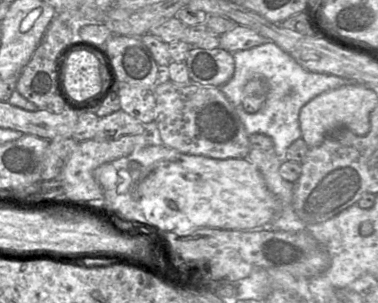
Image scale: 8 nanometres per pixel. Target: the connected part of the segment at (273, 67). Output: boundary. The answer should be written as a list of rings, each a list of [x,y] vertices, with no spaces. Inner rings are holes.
[[[272,41],[233,53],[235,70],[229,82],[220,87],[228,100],[236,107],[237,112],[246,124],[250,134],[259,133],[269,136],[274,145],[274,151],[283,157],[286,149],[297,139],[301,138],[299,113],[301,108],[310,100],[330,90],[334,90],[352,81],[335,75],[311,72],[299,65],[287,52]],[[254,77],[264,78],[269,86],[266,102],[255,113],[247,113],[241,108],[243,88],[246,82]]]

